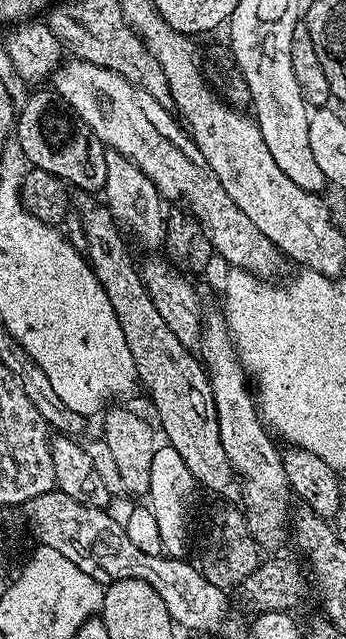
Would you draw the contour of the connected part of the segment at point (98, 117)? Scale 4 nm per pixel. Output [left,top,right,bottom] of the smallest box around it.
[50,58,286,281]

